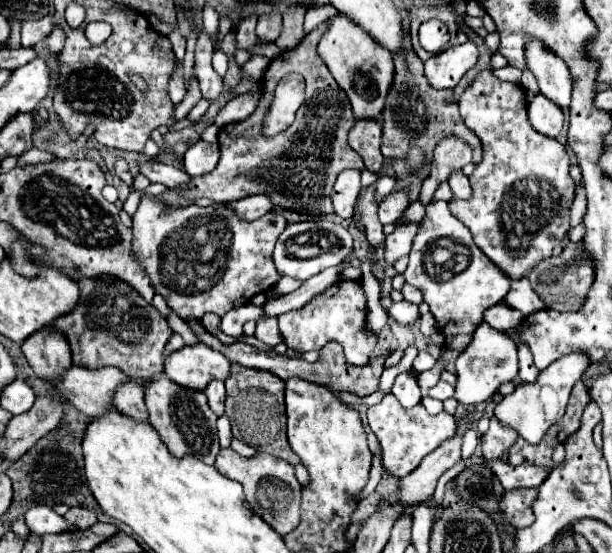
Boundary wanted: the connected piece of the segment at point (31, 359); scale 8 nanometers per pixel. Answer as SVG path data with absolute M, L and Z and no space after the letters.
M43 327L23 341L23 353L35 375L53 383L63 369L71 365L71 349L65 337L51 333L51 327Z

